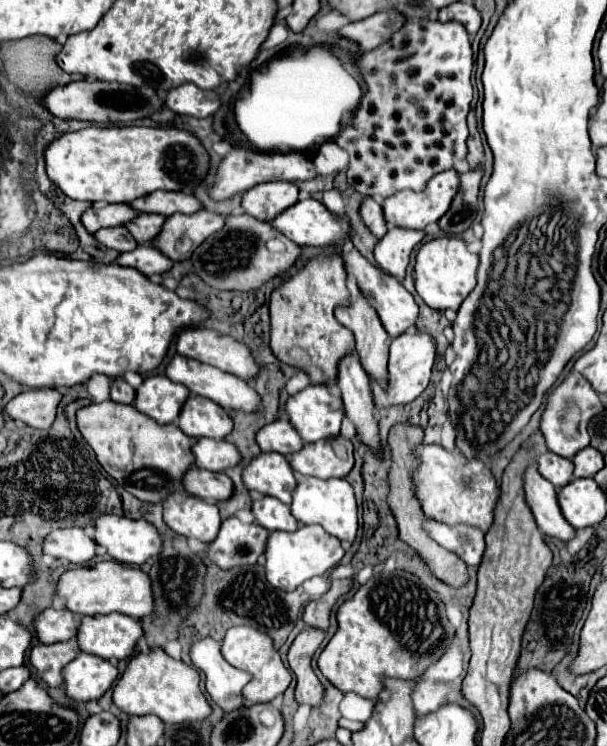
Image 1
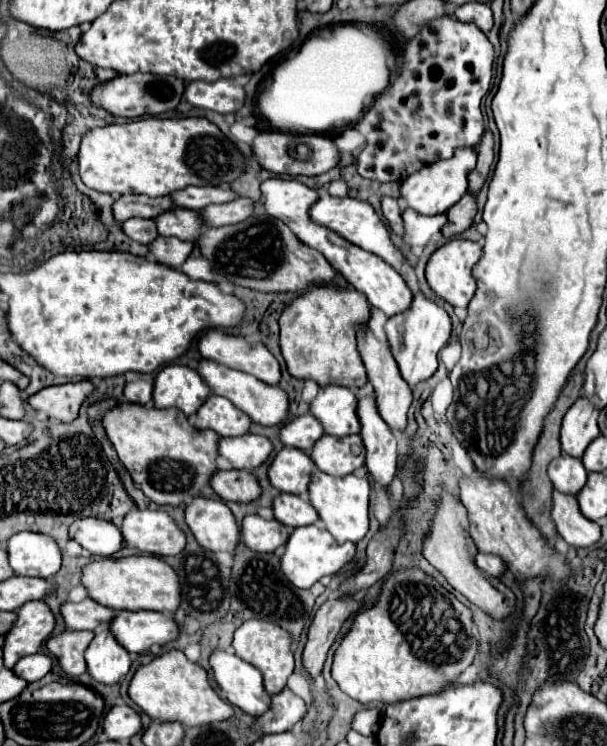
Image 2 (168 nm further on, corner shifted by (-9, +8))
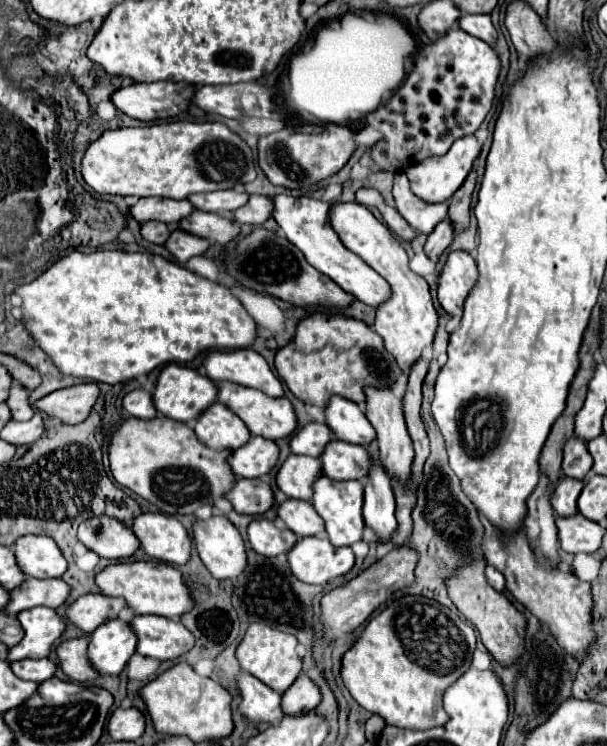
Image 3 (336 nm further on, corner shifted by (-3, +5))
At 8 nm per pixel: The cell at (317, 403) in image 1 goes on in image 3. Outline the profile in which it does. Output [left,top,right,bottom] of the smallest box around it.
[325,395,375,445]

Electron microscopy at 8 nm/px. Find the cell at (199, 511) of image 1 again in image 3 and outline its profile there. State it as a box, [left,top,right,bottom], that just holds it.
[193,515,245,579]

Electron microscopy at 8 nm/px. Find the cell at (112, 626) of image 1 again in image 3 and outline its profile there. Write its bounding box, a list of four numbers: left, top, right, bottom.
[131,615,193,661]

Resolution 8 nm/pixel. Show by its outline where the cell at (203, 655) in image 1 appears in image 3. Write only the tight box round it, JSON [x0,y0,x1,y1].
[237,671,283,723]

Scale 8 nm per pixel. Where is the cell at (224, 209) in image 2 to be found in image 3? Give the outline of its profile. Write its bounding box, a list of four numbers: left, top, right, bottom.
[233,195,273,225]

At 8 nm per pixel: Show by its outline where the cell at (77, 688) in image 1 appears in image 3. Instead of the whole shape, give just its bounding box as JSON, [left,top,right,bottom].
[87,619,137,675]

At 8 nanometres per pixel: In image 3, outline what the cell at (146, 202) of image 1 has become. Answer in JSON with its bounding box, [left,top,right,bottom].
[187,189,249,215]

